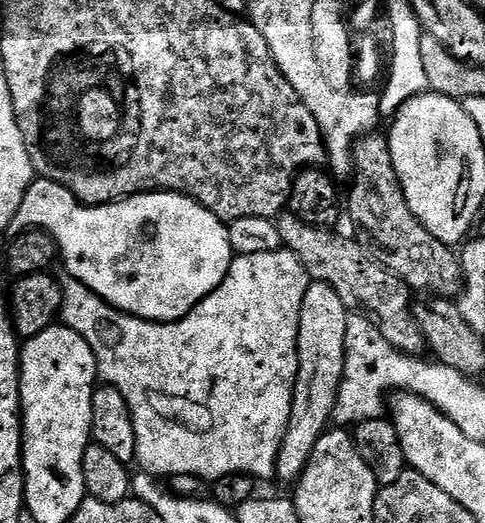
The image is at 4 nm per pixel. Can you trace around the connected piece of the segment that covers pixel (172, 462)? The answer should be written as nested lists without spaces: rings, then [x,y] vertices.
[[[280,248],[273,252],[257,254],[241,254],[232,257],[231,267],[225,280],[210,294],[195,305],[189,313],[176,322],[147,322],[123,310],[116,310],[101,296],[97,296],[85,284],[75,278],[63,276],[59,278],[59,286],[63,290],[62,325],[68,326],[72,333],[80,334],[93,348],[95,363],[99,369],[99,378],[106,385],[117,388],[121,396],[125,396],[125,404],[131,413],[133,428],[137,436],[135,457],[138,465],[152,476],[158,474],[188,474],[191,478],[211,478],[218,480],[230,474],[243,474],[251,479],[276,477],[275,465],[283,437],[289,424],[289,416],[293,408],[293,392],[299,371],[299,321],[301,320],[301,300],[305,300],[305,292],[309,285],[307,269],[293,251]]]

